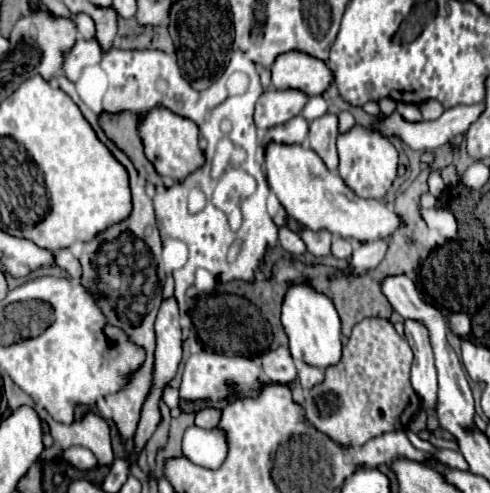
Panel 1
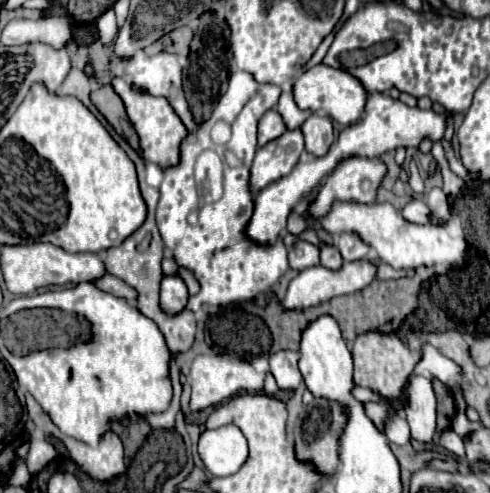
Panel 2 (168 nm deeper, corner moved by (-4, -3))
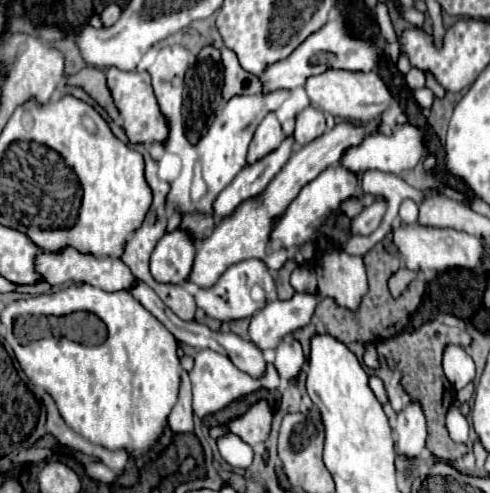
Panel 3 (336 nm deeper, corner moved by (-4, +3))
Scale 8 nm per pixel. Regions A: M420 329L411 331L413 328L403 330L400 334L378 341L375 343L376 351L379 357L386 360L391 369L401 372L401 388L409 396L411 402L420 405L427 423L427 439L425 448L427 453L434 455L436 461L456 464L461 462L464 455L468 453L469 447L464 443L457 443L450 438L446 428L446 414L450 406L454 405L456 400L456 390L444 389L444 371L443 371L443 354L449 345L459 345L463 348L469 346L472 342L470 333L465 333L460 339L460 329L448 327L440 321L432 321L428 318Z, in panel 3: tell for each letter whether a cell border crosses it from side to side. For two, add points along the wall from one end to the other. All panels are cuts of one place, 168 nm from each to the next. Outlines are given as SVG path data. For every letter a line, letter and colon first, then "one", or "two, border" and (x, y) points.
A: one

